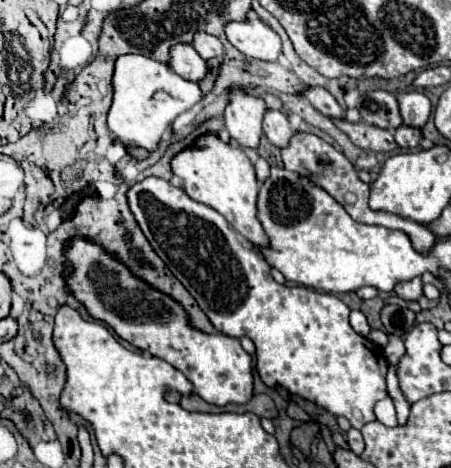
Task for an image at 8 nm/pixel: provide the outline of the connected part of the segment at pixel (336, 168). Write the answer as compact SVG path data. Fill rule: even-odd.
M297 132L289 146L285 150L281 150L283 156L283 164L287 170L293 170L299 176L305 176L311 180L311 184L323 188L331 198L335 198L345 210L347 214L361 224L379 224L391 230L405 230L405 234L409 234L409 238L413 238L413 246L417 246L417 250L429 250L429 246L433 246L435 236L425 228L425 226L417 226L417 222L405 222L405 218L393 218L393 214L377 214L375 210L369 210L367 206L367 186L363 184L357 176L357 170L353 168L353 164L339 152L335 150L331 144L323 142L321 138L317 138L315 134L305 134L305 132ZM347 192L353 192L357 196L355 204L345 204L343 196Z

